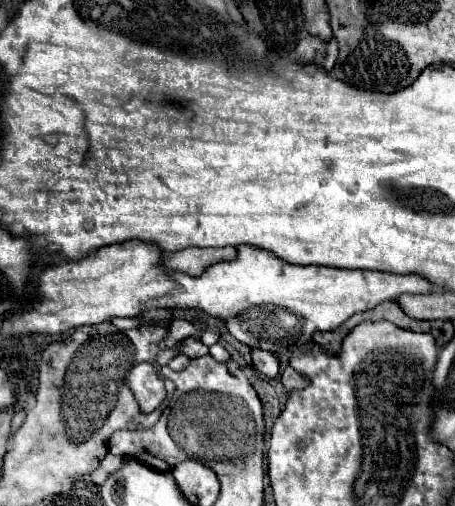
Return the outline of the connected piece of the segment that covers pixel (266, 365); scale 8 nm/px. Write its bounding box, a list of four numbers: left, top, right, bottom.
[252,349,280,377]

